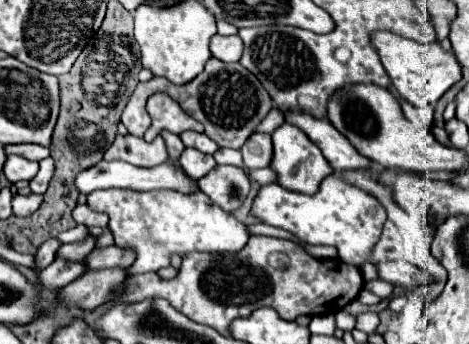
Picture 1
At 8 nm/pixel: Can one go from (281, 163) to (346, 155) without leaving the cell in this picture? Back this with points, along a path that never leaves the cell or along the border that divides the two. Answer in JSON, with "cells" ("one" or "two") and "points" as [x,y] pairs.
{"cells":"two","points":[[285,122],[289,122],[292,126],[297,126],[302,130],[322,151],[322,154],[335,171]]}

